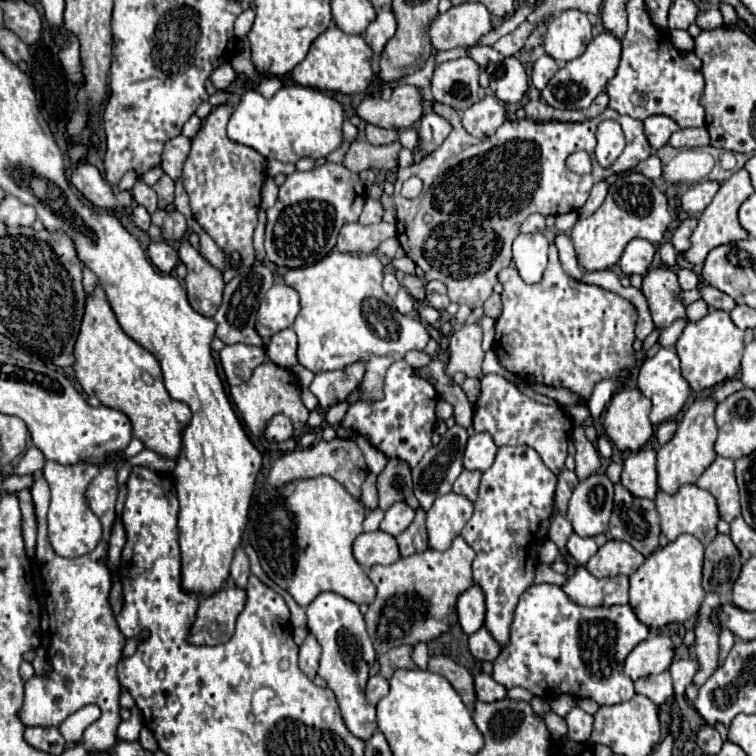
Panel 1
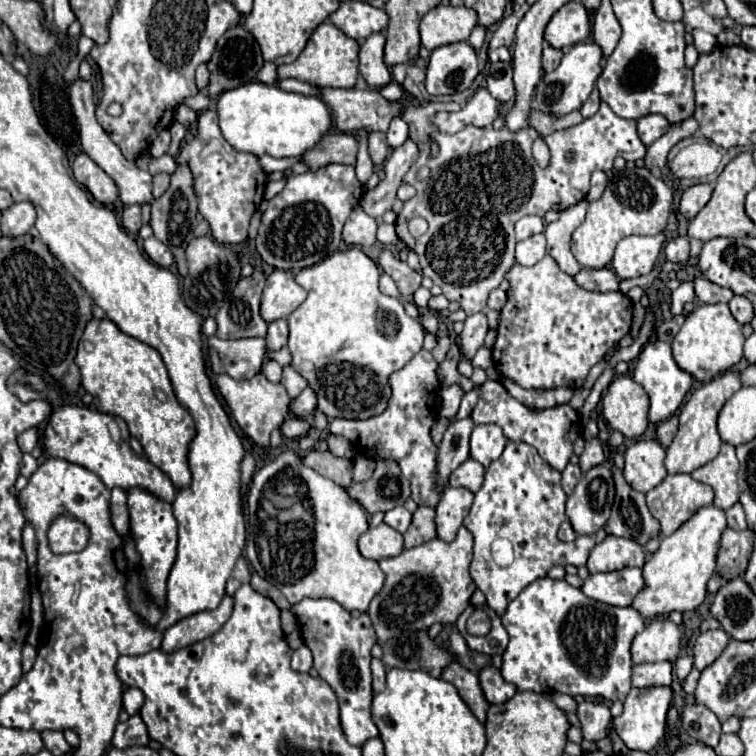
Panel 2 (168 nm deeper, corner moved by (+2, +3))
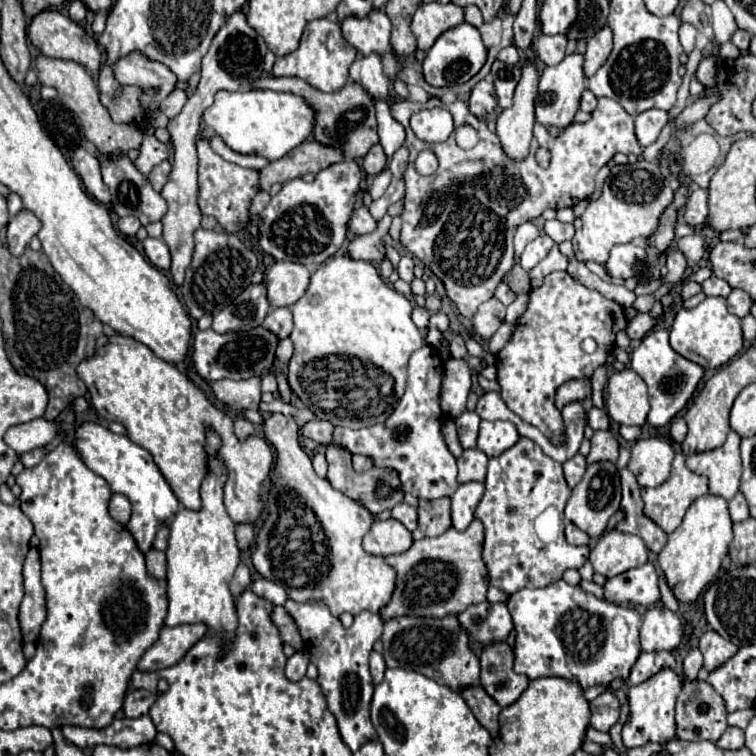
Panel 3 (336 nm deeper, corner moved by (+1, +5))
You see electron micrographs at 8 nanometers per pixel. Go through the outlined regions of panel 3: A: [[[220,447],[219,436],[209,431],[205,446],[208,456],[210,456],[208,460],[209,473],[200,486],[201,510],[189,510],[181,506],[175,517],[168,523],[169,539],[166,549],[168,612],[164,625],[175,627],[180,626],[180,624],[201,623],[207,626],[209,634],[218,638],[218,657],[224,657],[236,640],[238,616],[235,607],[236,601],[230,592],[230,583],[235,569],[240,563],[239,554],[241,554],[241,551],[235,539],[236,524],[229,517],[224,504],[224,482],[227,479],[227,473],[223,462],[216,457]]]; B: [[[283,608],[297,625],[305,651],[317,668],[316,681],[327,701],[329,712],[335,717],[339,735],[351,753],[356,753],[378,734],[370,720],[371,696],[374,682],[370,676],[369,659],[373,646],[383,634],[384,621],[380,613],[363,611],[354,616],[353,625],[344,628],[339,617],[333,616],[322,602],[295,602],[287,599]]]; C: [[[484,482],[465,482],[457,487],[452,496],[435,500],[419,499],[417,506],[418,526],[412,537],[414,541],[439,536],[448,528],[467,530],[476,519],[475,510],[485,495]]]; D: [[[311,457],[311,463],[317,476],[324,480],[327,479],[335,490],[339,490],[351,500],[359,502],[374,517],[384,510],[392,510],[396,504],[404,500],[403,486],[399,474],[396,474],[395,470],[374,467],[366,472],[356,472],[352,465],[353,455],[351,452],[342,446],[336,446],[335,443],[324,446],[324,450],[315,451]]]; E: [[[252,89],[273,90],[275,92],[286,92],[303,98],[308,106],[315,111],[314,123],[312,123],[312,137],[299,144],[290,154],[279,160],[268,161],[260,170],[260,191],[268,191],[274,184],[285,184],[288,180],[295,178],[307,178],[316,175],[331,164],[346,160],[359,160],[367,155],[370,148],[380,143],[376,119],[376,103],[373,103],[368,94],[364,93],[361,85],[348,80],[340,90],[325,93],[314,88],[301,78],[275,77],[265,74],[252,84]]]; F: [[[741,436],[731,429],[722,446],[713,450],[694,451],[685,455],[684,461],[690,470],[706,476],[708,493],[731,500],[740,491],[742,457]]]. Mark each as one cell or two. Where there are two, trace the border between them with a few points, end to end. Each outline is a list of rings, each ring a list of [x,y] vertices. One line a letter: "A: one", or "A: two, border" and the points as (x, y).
A: one
B: one
C: two, border (450, 497), (449, 508), (452, 526)
D: two, border (324, 449), (325, 460), (328, 464), (326, 478)
E: two, border (311, 138), (322, 145), (336, 148), (344, 158)
F: one

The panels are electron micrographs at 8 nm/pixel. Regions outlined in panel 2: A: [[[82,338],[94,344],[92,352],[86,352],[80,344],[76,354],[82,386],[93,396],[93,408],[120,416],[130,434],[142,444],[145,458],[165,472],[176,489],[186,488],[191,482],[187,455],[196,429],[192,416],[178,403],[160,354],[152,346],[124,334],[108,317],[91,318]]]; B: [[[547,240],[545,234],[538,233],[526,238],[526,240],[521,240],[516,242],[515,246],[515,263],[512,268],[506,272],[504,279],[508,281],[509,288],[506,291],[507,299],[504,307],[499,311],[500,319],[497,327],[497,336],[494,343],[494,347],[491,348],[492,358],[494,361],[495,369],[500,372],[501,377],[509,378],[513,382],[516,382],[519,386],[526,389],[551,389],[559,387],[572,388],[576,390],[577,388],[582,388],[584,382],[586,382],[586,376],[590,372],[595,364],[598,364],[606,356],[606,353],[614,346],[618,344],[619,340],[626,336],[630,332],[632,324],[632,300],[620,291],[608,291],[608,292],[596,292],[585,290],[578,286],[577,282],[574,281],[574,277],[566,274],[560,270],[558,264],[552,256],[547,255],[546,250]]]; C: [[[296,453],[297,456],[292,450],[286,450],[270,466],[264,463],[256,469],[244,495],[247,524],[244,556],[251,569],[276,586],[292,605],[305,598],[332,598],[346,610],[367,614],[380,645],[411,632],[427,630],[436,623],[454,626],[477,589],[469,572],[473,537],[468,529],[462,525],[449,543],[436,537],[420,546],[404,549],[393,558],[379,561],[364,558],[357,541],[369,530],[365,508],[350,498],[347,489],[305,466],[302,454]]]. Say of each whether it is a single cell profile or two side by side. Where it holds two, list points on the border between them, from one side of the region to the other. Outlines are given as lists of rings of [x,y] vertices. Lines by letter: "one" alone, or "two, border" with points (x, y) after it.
A: one
B: two, border (546, 255), (531, 266), (515, 263)
C: two, border (378, 561), (378, 567), (384, 575), (383, 583), (371, 598), (365, 612)

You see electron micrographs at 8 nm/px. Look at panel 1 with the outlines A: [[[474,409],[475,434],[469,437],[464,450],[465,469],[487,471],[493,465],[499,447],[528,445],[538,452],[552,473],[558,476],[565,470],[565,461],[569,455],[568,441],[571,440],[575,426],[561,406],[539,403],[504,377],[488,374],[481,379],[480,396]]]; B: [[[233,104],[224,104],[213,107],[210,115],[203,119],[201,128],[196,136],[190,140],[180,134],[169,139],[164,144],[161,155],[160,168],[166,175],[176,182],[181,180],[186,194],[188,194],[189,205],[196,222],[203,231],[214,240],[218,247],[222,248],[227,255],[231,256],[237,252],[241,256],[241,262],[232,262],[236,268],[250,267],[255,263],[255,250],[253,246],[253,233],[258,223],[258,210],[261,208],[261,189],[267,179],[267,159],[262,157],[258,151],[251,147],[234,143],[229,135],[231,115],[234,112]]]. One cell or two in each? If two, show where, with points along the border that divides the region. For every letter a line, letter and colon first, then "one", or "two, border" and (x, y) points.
A: two, border (475, 433), (486, 431), (498, 448)
B: two, border (191, 140), (189, 151), (183, 161), (181, 179)

